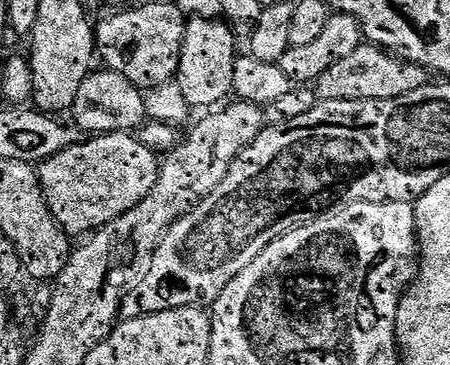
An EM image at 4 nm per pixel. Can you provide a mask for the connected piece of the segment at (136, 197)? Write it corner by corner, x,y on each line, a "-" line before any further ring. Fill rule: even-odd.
122,131
119,133
102,133
100,135
90,136
88,139
82,140
76,145
72,145
69,149
59,151
59,155
55,155
51,159
40,162
39,176
41,178
41,190
47,199
47,207
55,215
55,219
61,224
61,228
70,235
76,233
85,233
81,235
89,235
94,231
103,228
107,223
111,223
119,215
123,215
127,211
131,211
131,207
135,207
139,203
143,203
143,199
147,199
147,195
151,191
151,187
155,187
155,179
159,168
159,157
152,149
148,149
144,143
138,141
136,136
130,135
128,132

